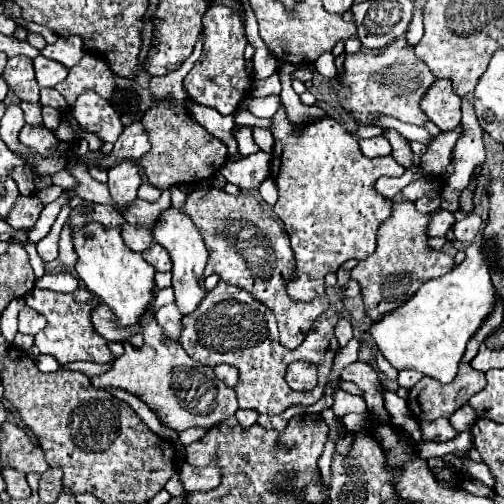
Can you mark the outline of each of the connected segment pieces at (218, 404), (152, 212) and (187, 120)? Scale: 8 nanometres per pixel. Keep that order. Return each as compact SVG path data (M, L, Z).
M150 311L142 317L142 325L142 349L138 353L128 353L135 347L128 341L123 342L124 353L114 361L112 369L100 377L90 379L96 389L120 387L130 391L132 395L138 395L152 411L156 411L158 419L164 425L176 431L184 431L190 427L212 427L236 413L236 393L216 379L212 367L204 369L202 363L190 359L180 343L164 341L164 333Z
M164 191L162 197L154 203L148 203L148 201L142 201L142 199L136 199L124 213L124 219L130 223L130 225L136 225L136 227L148 227L148 231L154 229L156 221L160 219L160 213L164 213L164 209L170 207L170 191Z
M200 35L200 41L196 43L192 55L180 65L180 69L164 75L164 77L150 79L150 93L156 103L148 107L148 111L142 115L140 121L148 133L152 147L148 153L144 153L144 157L140 157L138 165L144 173L144 177L152 185L156 185L160 191L164 191L172 185L208 179L216 171L220 171L222 165L226 163L226 145L218 137L210 135L186 109L186 105L192 103L192 99L188 97L188 93L182 85L182 79L198 61L201 53L202 35Z

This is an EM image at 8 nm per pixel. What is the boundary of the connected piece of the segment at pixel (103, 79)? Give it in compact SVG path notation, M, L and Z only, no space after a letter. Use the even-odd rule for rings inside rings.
M86 53L76 67L70 69L66 81L62 85L56 85L56 91L66 99L66 103L72 107L76 103L76 97L84 93L84 89L96 91L100 97L110 100L116 89L112 71L106 61L100 61Z

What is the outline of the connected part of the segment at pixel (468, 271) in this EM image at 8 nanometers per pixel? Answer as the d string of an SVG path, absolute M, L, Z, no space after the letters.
M470 245L466 247L466 259L460 265L456 265L442 277L426 281L418 289L418 293L404 301L404 305L374 321L370 335L382 355L398 371L414 369L442 383L450 383L456 377L458 363L464 355L468 339L492 311L492 305L494 285L490 281L490 269L482 261L480 249L476 245Z

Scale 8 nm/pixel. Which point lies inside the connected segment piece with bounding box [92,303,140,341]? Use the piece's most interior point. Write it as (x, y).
(102, 319)

